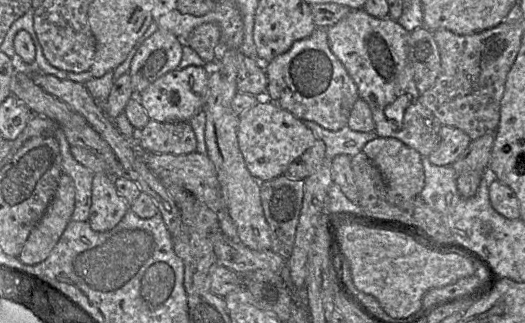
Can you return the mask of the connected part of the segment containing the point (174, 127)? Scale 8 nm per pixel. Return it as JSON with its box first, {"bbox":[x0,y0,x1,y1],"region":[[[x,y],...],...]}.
{"bbox":[135,120,196,155],"region":[[[149,120],[140,130],[140,138],[135,141],[143,150],[151,153],[185,155],[196,151],[196,137],[189,122],[158,122]]]}

